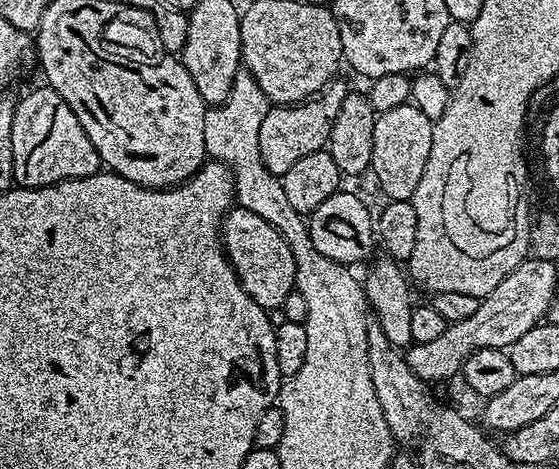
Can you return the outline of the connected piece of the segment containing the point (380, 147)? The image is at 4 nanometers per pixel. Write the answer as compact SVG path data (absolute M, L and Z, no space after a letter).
M415 104L391 107L391 111L378 113L375 123L375 147L371 147L371 177L391 201L412 201L419 179L427 167L427 155L431 155L433 123L419 111Z

